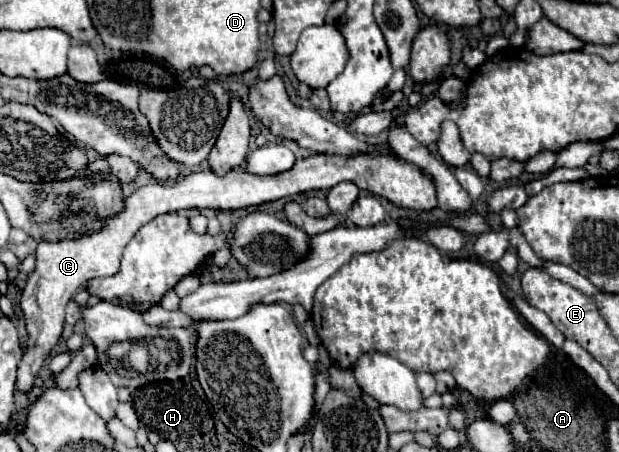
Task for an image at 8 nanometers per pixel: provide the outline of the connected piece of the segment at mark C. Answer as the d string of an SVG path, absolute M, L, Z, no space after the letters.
M310 154L306 158L298 158L292 170L270 174L270 176L254 176L244 168L230 170L224 176L212 174L212 170L188 174L174 182L154 182L138 188L124 200L124 208L120 214L102 220L102 228L96 232L78 234L76 238L66 238L58 242L42 240L36 250L36 270L30 274L28 284L20 298L20 308L26 320L28 348L24 350L24 358L18 368L18 390L30 390L34 386L36 374L50 350L58 344L64 328L64 308L70 298L78 292L88 278L102 278L118 274L120 258L124 246L132 240L132 236L150 220L160 214L170 214L186 208L212 208L212 210L238 210L250 208L264 202L288 198L294 194L310 192L310 190L330 190L336 184L350 180L360 190L368 190L370 194L388 198L392 204L410 208L410 210L432 210L436 208L436 190L432 180L412 162L398 158L396 154L354 154L354 156L330 156L330 154Z

